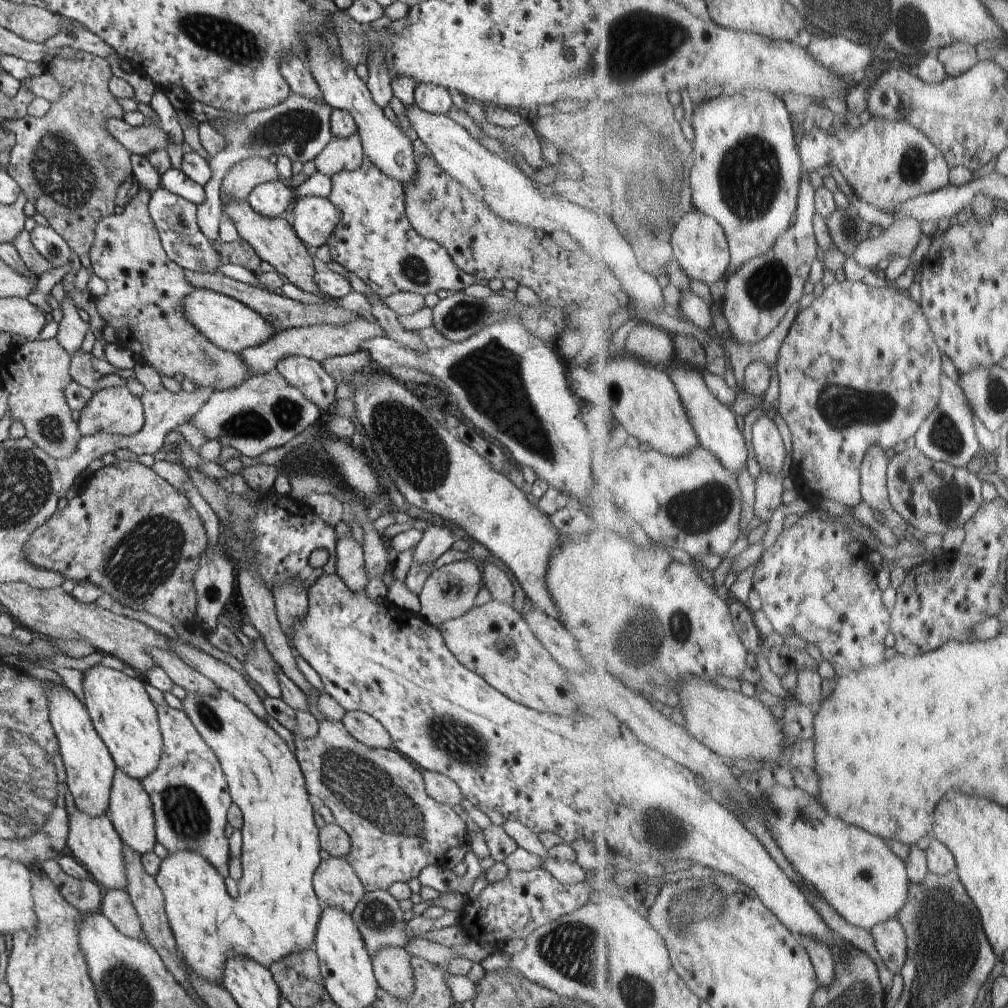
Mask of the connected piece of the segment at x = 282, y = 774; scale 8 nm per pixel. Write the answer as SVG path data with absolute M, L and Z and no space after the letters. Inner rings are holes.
M219 689L216 696L204 696L204 694L198 694L198 692L190 692L181 701L182 710L188 715L190 722L192 722L194 728L198 730L198 734L204 738L204 742L212 748L212 752L216 755L224 776L226 777L231 800L242 811L243 827L241 833L243 836L243 847L241 865L243 872L242 878L238 883L238 898L234 900L232 896L228 895L222 876L220 876L219 872L216 872L216 869L211 866L210 862L208 862L202 854L194 852L194 850L182 850L177 853L172 853L171 855L169 854L161 860L160 868L155 874L155 880L163 894L166 916L170 928L172 928L177 949L186 962L186 965L194 968L194 972L198 972L200 978L206 978L206 980L210 980L210 982L221 984L222 974L224 974L224 964L226 964L226 960L228 960L230 956L236 956L236 954L246 956L246 958L256 960L258 964L269 968L273 962L284 958L284 956L288 956L288 954L292 954L292 952L314 947L316 926L318 926L318 920L320 920L320 915L322 914L322 904L319 902L313 887L314 872L316 872L316 868L320 866L322 860L319 854L321 849L319 829L316 827L316 822L314 821L314 810L312 810L312 803L309 800L310 794L306 788L306 780L300 764L298 764L295 752L290 751L285 740L272 730L272 728L268 727L266 721L258 718L246 704L238 702L238 700L236 700L230 692L226 692L226 690Z

